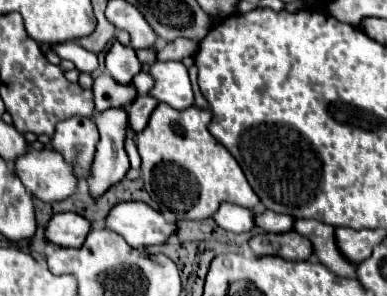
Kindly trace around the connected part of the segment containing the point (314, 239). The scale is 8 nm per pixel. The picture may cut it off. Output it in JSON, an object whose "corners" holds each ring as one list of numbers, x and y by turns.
{"corners":[[295,220,293,230,305,238,309,238,315,258,327,266,333,274,355,278,355,266,343,262,339,250,335,250,335,228,315,220]]}

